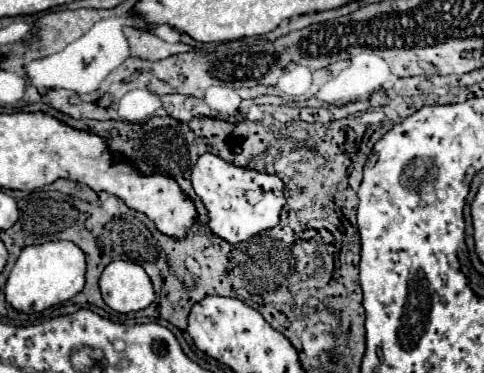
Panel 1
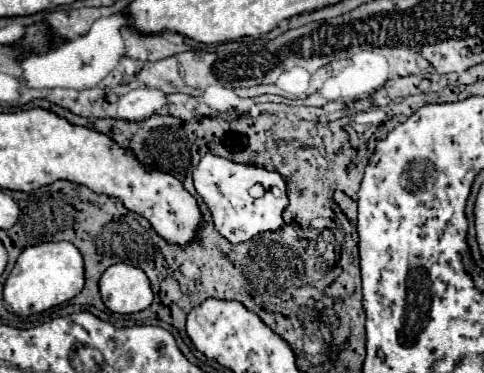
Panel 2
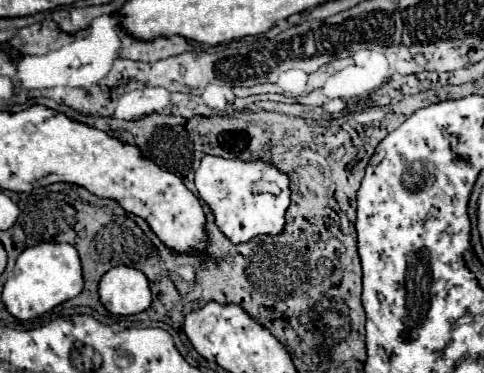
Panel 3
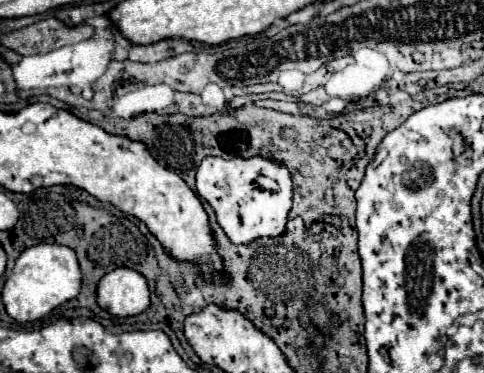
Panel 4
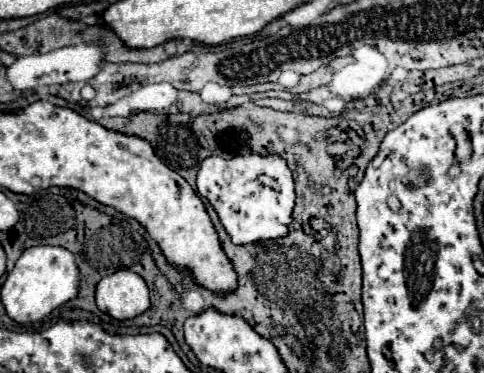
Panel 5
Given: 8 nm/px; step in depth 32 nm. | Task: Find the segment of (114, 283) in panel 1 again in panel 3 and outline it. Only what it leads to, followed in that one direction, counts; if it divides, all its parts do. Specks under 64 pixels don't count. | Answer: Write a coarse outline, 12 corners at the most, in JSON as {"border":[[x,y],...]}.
{"border":[[128,266],[100,280],[102,306],[116,316],[152,302],[146,276]]}

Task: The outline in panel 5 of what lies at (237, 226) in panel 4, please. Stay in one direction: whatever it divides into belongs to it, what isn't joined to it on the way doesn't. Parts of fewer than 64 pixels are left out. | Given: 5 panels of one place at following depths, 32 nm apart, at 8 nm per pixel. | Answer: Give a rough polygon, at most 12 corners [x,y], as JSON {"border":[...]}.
{"border":[[278,154],[210,156],[198,194],[230,240],[288,236],[294,178]]}

